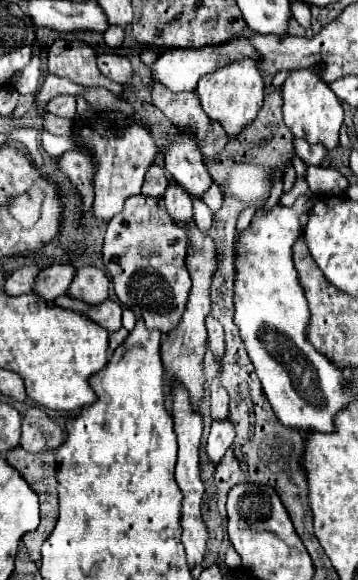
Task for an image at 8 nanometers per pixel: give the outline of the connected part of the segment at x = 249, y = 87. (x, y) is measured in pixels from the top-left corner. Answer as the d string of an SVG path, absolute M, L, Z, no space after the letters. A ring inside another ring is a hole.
M242 58L234 60L222 68L218 68L214 74L206 74L200 78L196 88L204 112L210 116L210 120L216 120L224 126L224 130L230 136L240 134L260 112L264 102L264 78L260 70L258 58Z

